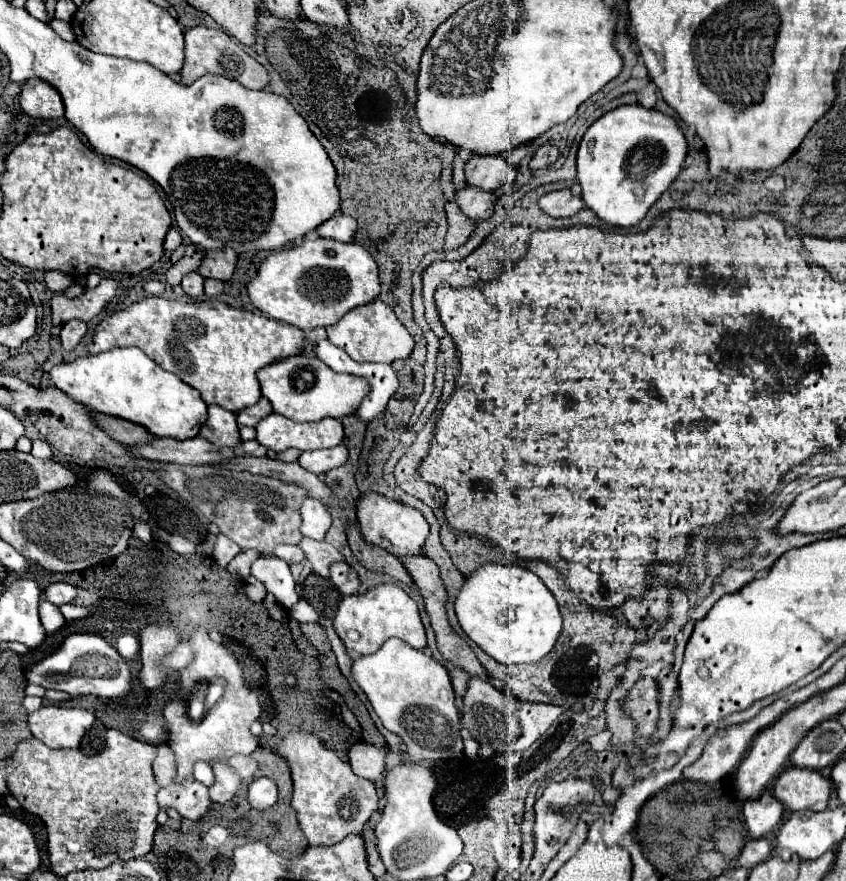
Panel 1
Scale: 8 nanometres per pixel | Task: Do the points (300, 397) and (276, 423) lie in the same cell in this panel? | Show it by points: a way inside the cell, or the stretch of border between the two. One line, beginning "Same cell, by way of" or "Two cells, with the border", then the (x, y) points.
Two cells, with the border (273, 411), (299, 423), (319, 422), (329, 417), (341, 419)

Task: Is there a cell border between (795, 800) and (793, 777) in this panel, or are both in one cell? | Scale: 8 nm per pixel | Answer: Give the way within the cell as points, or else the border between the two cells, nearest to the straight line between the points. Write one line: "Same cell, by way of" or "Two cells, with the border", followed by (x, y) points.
Same cell, by way of (791, 789)

